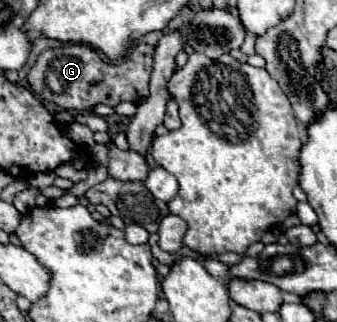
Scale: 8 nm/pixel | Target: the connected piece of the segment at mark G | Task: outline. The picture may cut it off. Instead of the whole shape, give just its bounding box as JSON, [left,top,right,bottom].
[26,44,154,112]

